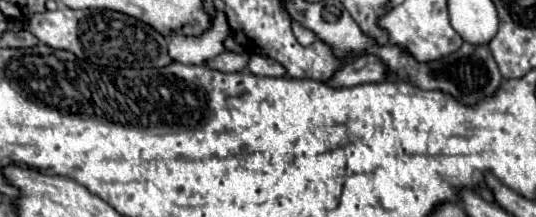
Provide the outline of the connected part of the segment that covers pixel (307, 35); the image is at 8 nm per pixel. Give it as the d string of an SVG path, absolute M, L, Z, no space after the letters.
M293 24L293 34L295 34L295 38L299 40L299 44L301 44L301 46L309 46L309 44L313 44L313 42L315 42L313 32L309 32L309 30L307 30L307 28L303 28L301 24Z

